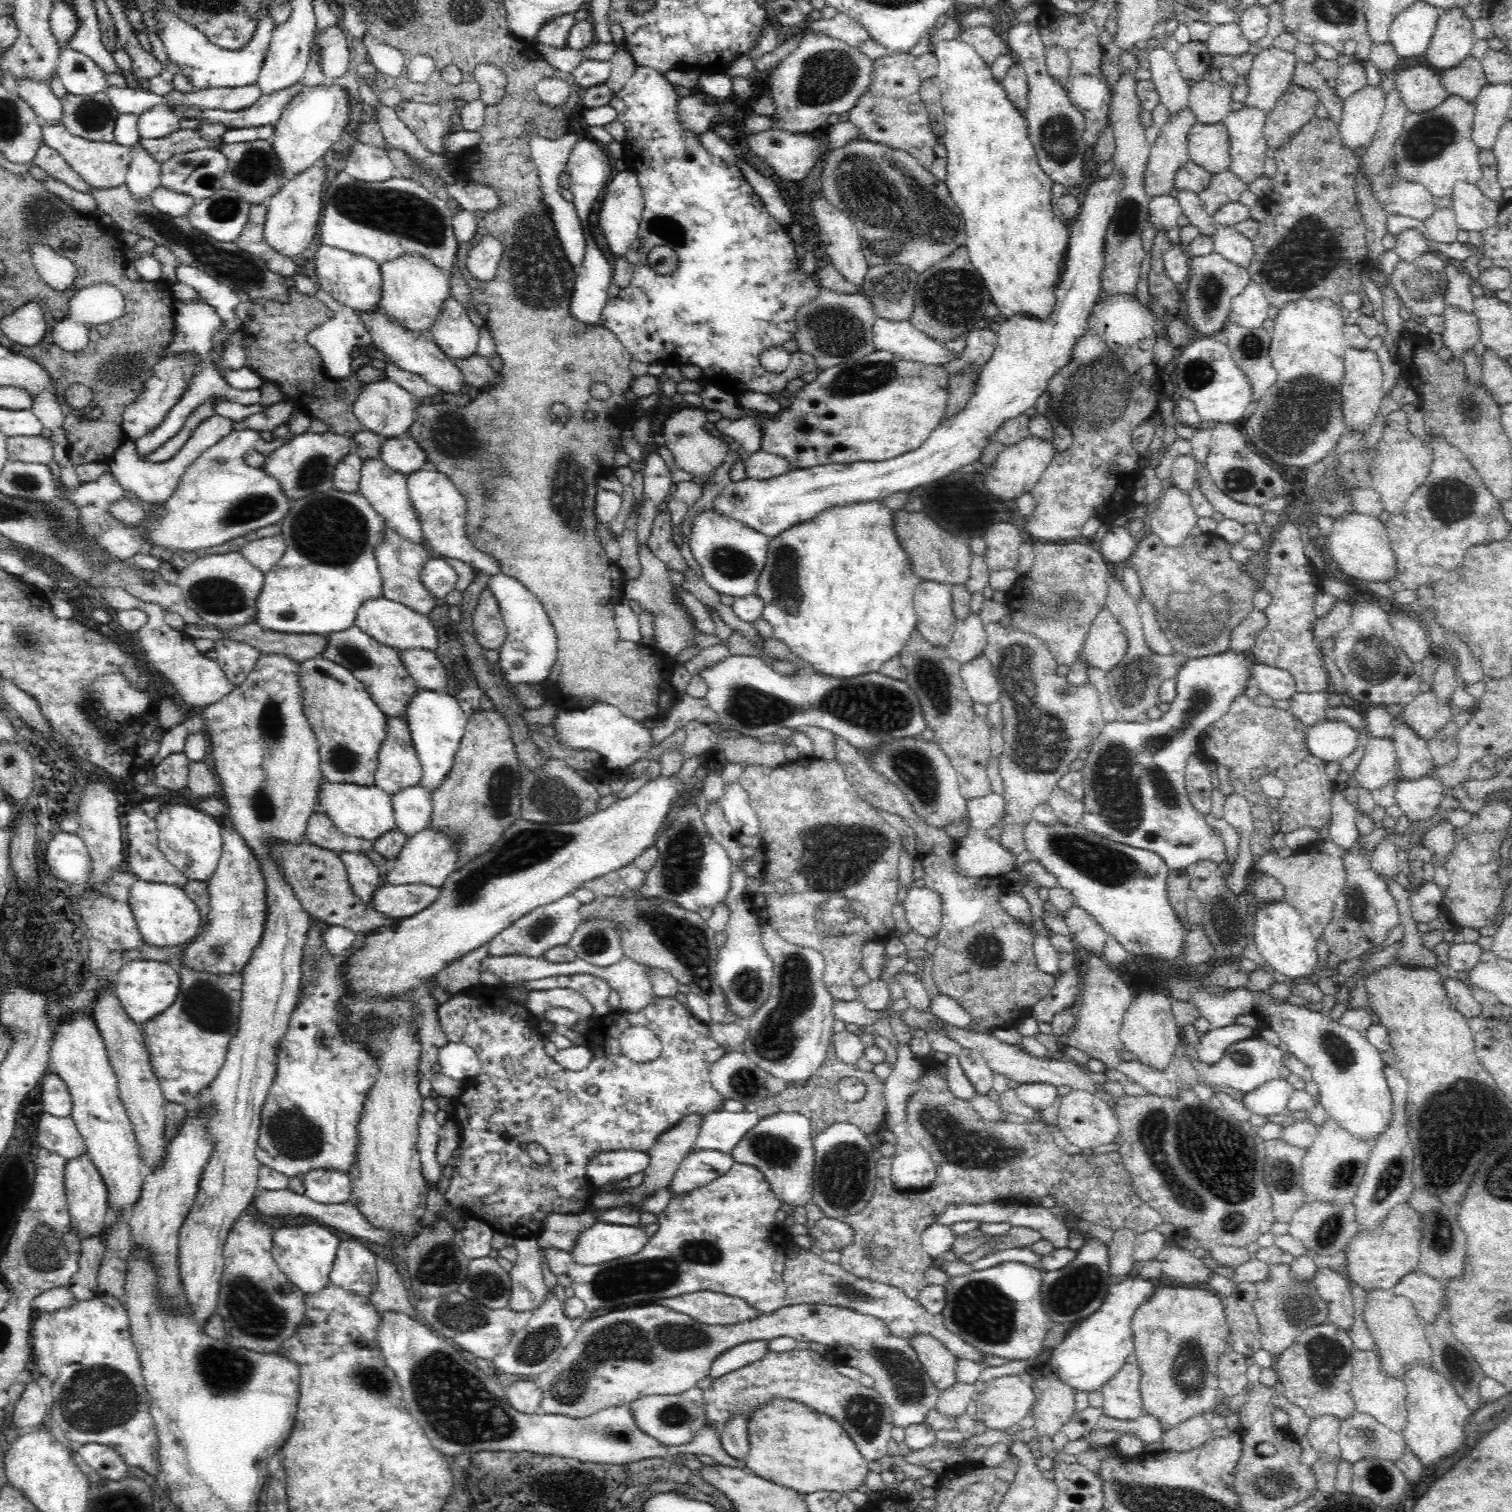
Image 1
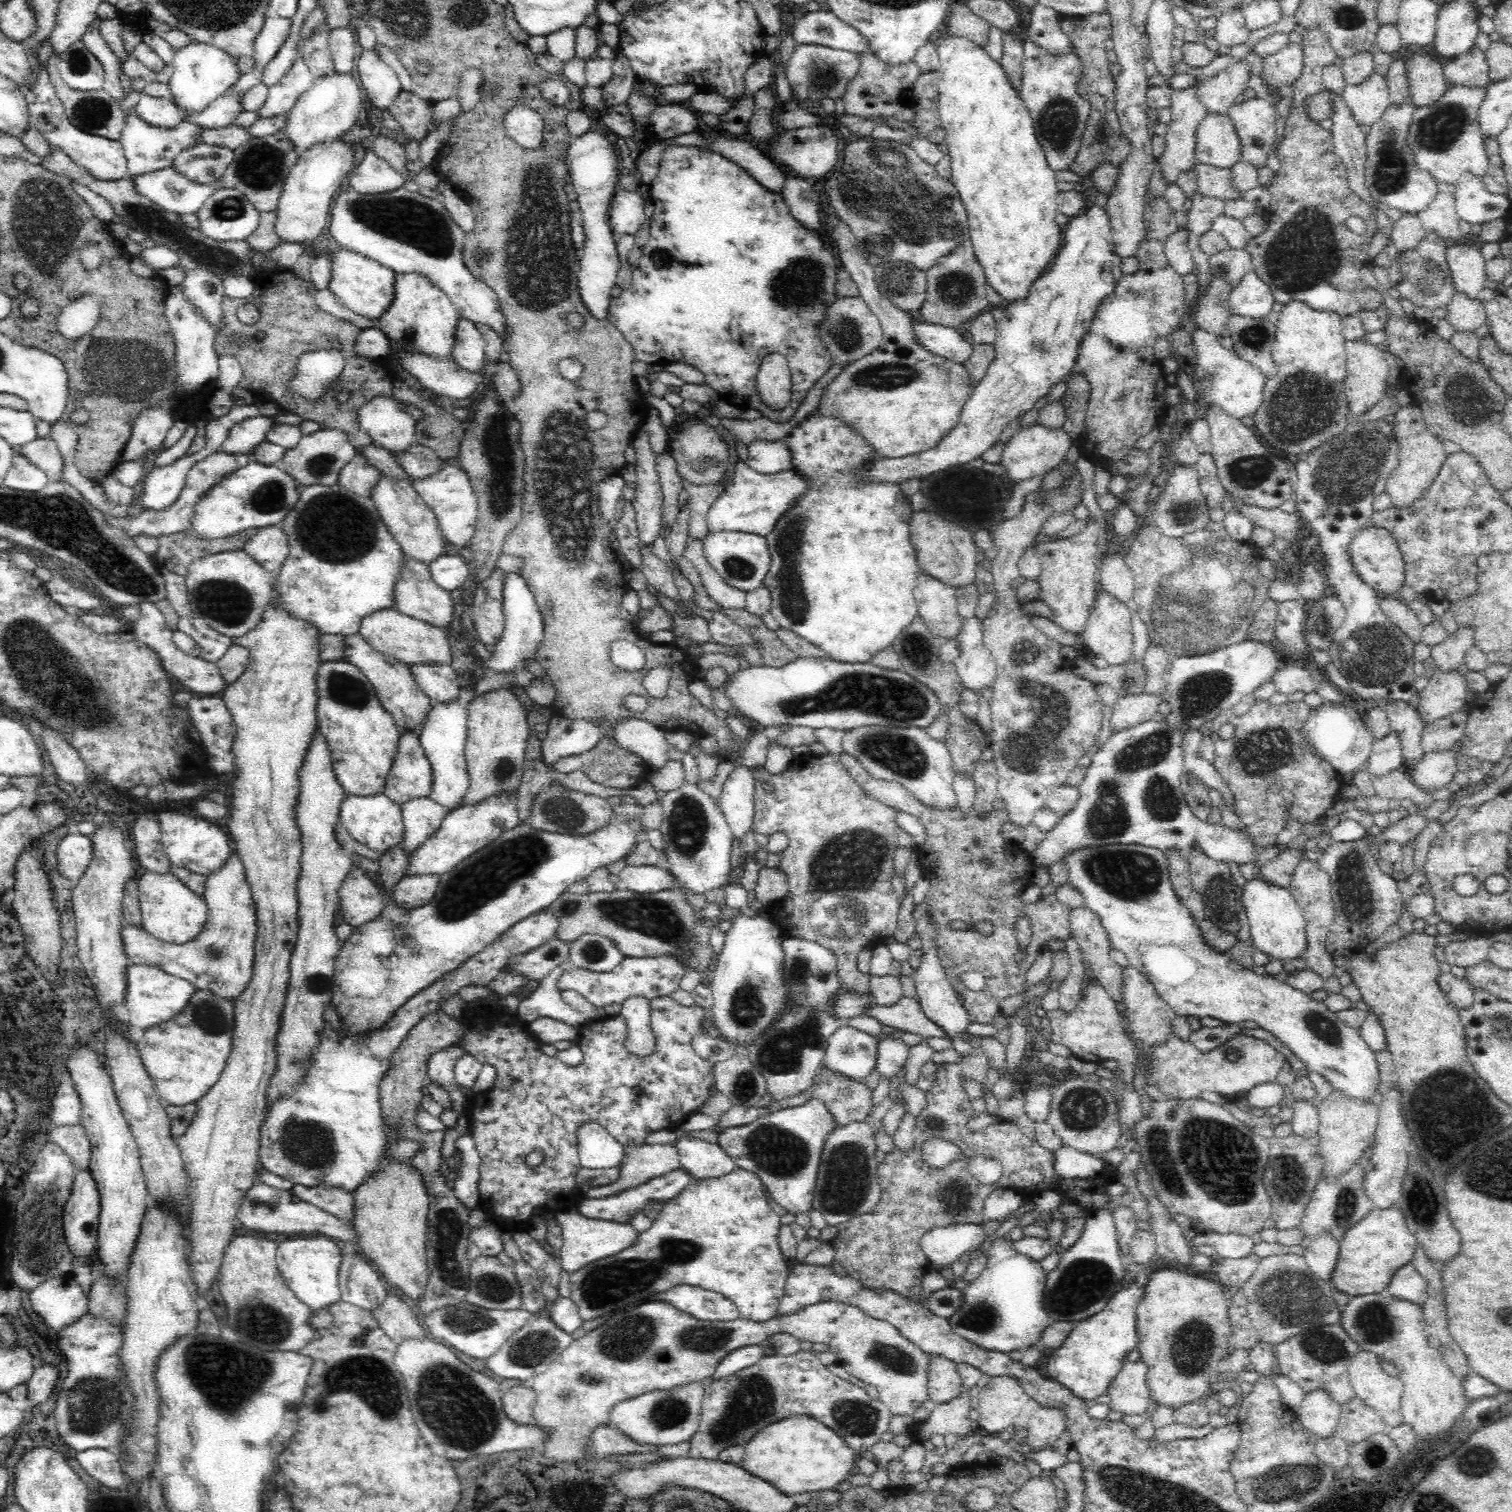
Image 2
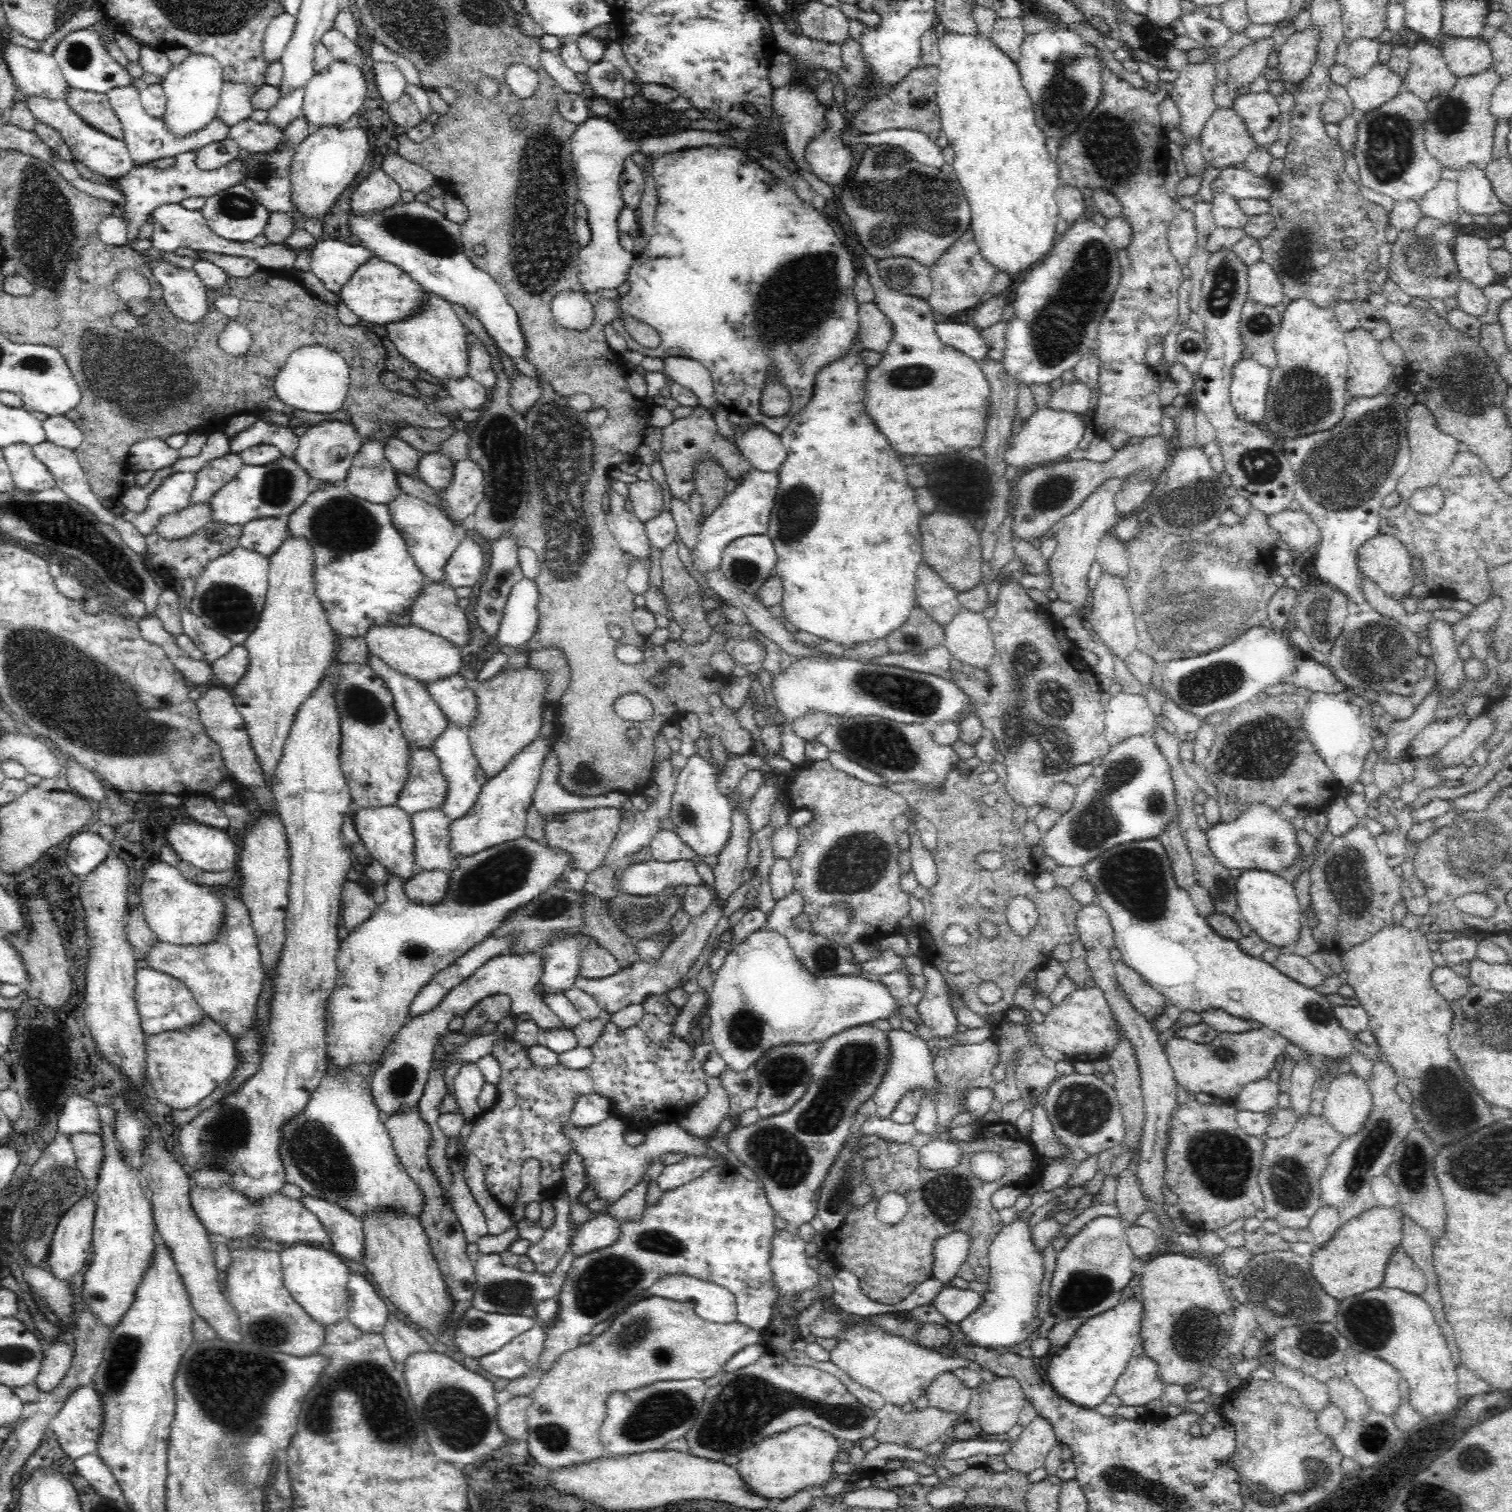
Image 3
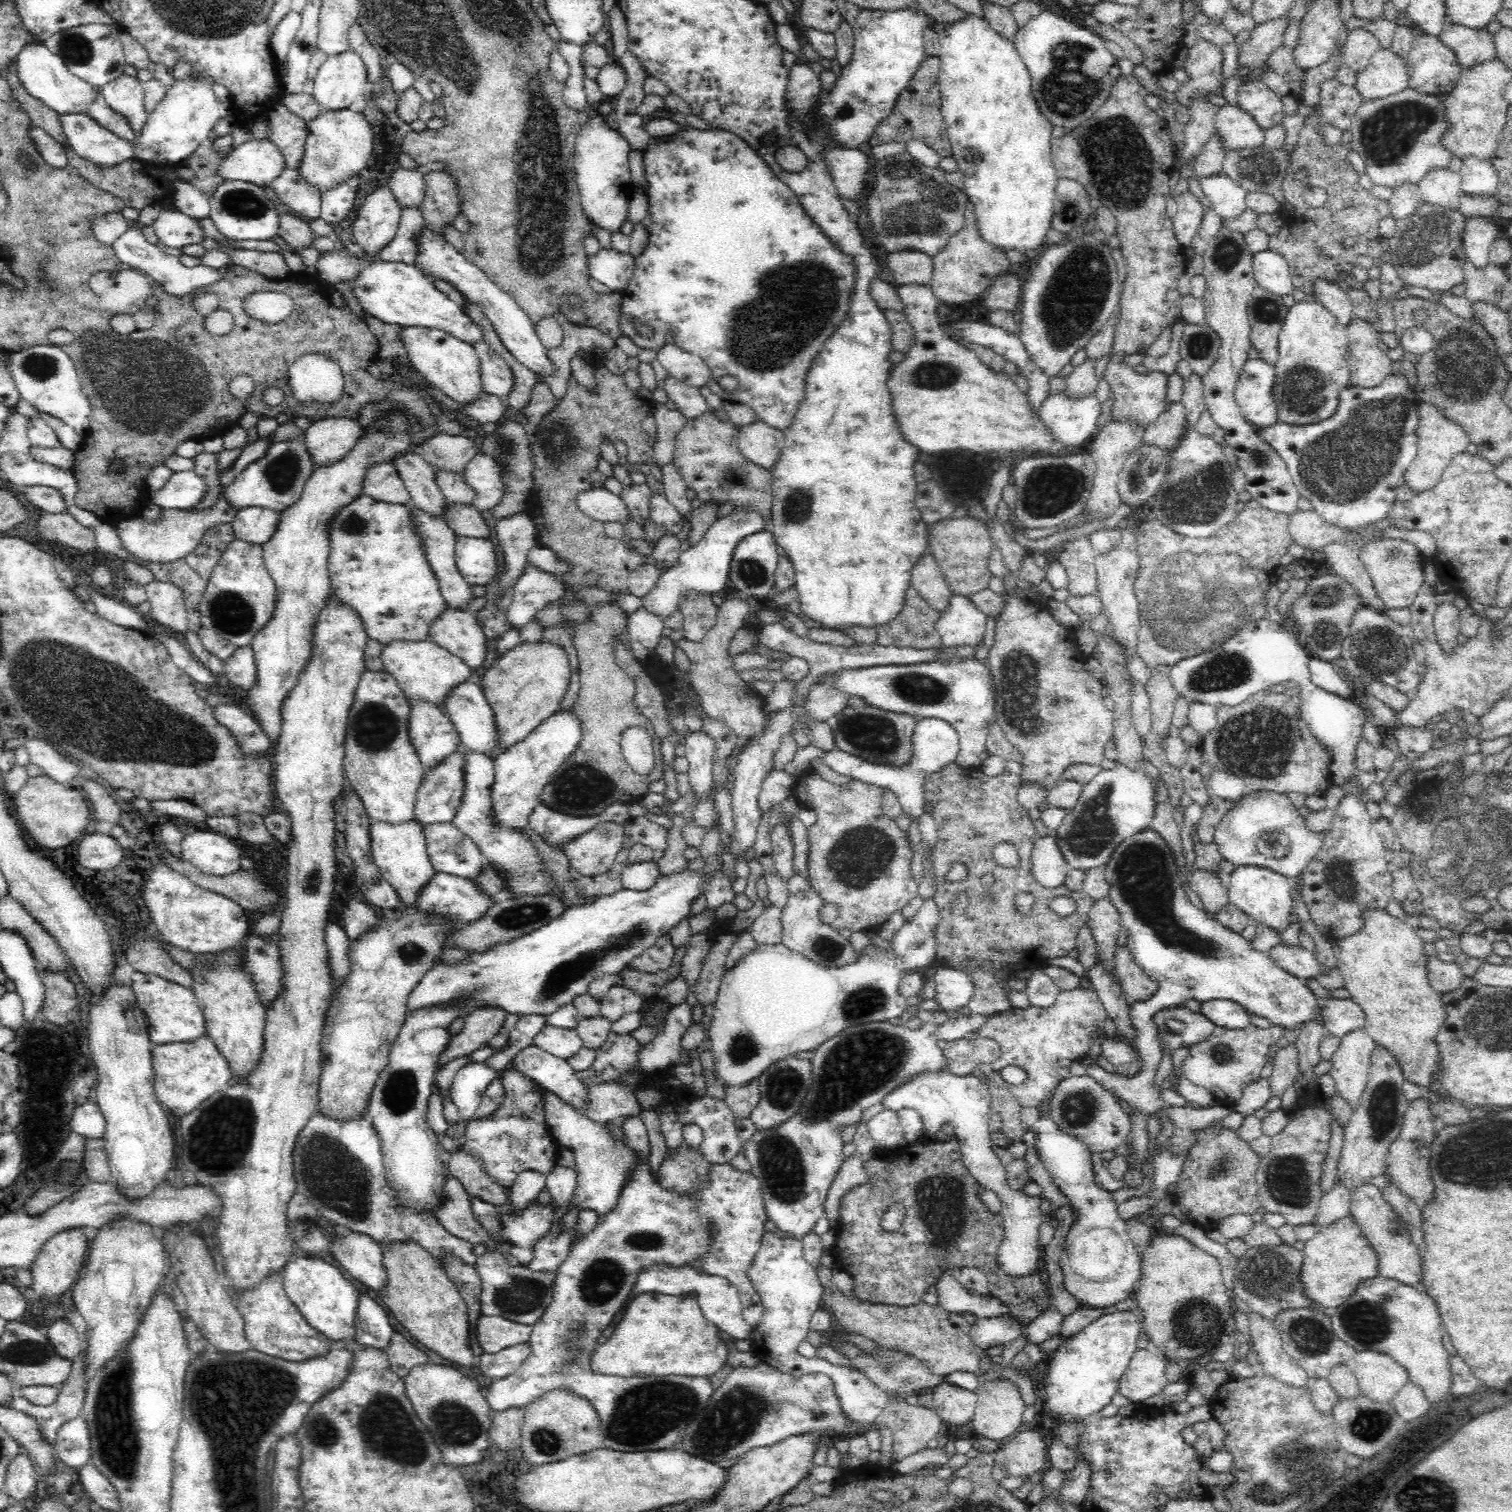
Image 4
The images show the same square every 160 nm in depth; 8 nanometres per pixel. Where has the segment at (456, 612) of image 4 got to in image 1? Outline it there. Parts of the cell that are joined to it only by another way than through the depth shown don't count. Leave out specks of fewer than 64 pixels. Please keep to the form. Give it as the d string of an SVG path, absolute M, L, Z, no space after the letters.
M385 525L379 534L377 543L373 546L373 555L377 562L385 597L400 601L408 608L424 615L432 612L439 601L425 591L419 577L420 570L432 557L430 549L424 543L416 543L416 541L400 535L396 529Z

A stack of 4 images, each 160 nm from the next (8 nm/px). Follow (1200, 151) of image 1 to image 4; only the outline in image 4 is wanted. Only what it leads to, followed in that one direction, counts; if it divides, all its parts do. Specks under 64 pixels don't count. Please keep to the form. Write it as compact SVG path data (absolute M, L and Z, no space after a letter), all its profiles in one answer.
M1228 103L1217 108L1213 132L1225 156L1237 152L1237 149L1262 146L1265 133L1247 112Z

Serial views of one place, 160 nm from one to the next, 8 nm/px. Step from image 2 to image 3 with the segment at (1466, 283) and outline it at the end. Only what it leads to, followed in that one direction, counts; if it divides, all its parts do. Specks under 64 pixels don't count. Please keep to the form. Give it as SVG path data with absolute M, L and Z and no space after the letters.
M1458 234L1452 254L1461 280L1467 280L1474 288L1480 289L1500 280L1488 263L1491 250L1484 238Z

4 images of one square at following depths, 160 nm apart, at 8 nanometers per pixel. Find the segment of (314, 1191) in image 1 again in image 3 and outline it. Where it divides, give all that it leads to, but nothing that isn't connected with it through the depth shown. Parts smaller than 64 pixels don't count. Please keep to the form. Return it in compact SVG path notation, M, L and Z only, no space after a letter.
M303 1194L299 1201L318 1215L324 1230L330 1235L329 1247L348 1260L360 1262L363 1256L363 1230L361 1218L324 1197Z

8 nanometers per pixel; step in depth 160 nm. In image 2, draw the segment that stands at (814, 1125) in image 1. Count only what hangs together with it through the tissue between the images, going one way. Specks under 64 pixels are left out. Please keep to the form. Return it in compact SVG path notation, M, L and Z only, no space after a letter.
M823 1064L817 1071L813 1083L806 1090L789 1097L781 1098L780 1100L773 1100L764 1108L764 1112L774 1113L778 1110L785 1110L786 1108L797 1108L798 1106L803 1106L803 1104L808 1104L812 1098L824 1104L824 1109L828 1111L836 1126L870 1120L868 1114L874 1110L872 1091L870 1091L870 1088L866 1086L864 1081L852 1079L852 1077L848 1077L838 1071L832 1071L830 1067L826 1067L826 1065Z

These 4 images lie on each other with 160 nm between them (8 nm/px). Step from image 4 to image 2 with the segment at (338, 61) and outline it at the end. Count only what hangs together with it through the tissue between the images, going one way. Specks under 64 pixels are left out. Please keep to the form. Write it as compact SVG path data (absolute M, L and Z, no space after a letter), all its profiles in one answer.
M333 73L315 79L312 86L296 99L285 116L282 131L296 156L300 158L315 146L335 142L339 136L346 134L356 122L362 108L361 93L362 89L351 74L338 76Z

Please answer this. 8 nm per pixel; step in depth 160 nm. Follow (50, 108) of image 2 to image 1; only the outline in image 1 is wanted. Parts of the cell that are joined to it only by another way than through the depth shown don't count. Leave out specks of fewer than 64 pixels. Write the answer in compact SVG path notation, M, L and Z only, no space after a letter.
M42 124L44 144L56 150L74 172L95 190L111 190L125 184L125 176L132 162L131 150L114 142L92 142L78 136L72 136L63 124L48 126Z

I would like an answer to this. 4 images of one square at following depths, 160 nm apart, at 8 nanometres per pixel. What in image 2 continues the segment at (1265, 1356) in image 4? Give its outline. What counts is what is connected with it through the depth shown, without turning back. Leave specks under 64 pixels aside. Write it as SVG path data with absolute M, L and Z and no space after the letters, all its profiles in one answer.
M1310 1392L1308 1396L1304 1396L1299 1408L1297 1418L1317 1441L1337 1434L1341 1406L1332 1402L1325 1392Z

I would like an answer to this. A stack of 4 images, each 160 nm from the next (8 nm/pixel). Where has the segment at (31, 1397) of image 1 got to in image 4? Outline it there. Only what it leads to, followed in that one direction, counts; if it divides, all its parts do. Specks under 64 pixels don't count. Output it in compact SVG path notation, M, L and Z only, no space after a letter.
M64 1318L54 1320L47 1327L49 1328L47 1335L49 1343L54 1352L64 1360L73 1360L86 1351L78 1332Z

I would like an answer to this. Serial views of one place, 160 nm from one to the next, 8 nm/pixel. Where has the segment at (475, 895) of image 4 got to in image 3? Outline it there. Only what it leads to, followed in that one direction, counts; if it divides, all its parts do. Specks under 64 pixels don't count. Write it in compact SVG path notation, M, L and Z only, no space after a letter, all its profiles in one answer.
M428 870L405 880L404 893L414 904L438 904L449 889L449 876L442 870Z

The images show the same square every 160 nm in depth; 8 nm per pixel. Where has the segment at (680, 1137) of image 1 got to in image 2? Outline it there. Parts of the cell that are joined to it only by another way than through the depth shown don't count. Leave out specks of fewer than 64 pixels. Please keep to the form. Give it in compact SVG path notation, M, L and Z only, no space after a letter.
M644 1144L644 1146L626 1148L624 1153L626 1153L626 1160L619 1168L618 1182L608 1184L608 1186L590 1188L583 1195L584 1198L616 1196L624 1190L636 1188L640 1184L650 1182L652 1178L681 1168L679 1152L676 1150L676 1146L670 1144Z

